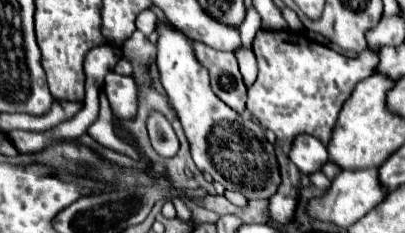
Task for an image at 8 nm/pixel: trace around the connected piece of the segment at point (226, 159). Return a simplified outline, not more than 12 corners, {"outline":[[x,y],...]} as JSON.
{"outline":[[156,21],[160,79],[196,167],[246,199],[280,185],[258,123],[214,95],[186,37]]}

